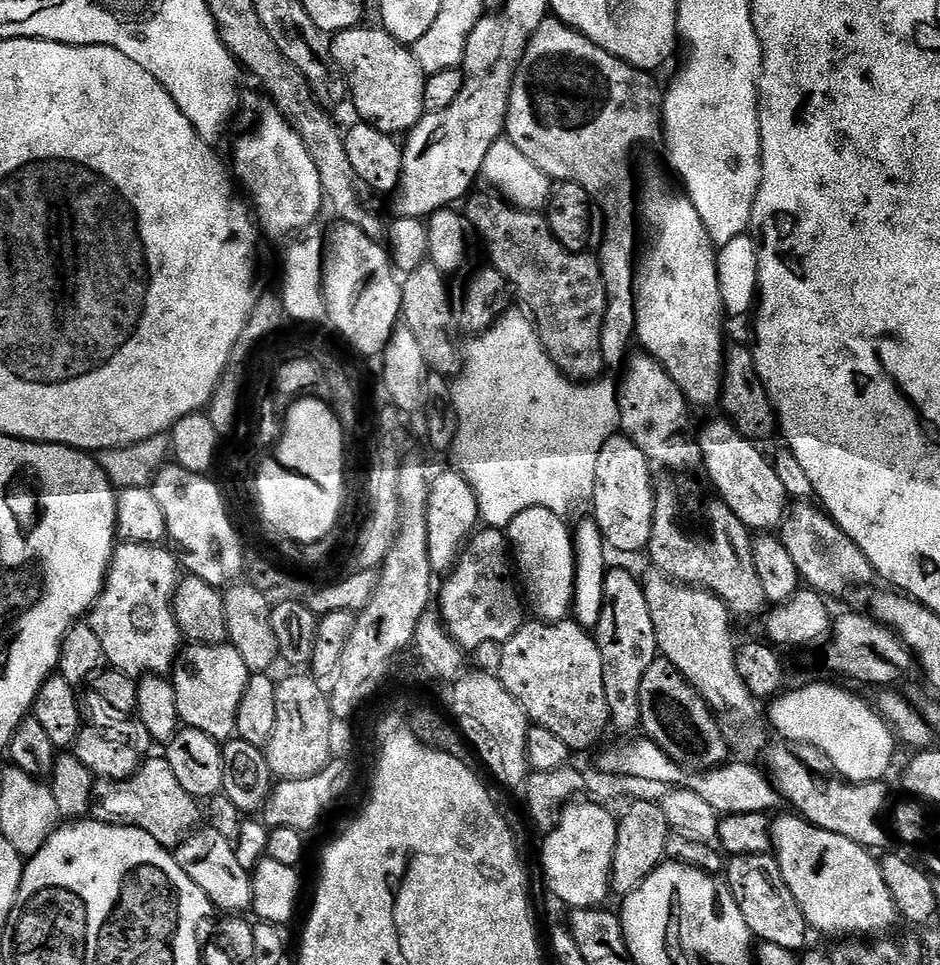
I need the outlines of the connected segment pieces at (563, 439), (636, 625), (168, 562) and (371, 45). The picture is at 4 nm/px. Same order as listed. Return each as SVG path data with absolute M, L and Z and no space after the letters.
M523 311L520 312L512 312L509 316L504 317L501 315L488 331L482 332L479 336L467 341L469 343L468 353L465 351L462 356L462 374L455 377L452 389L452 401L456 403L456 413L458 414L458 438L452 447L450 459L456 463L453 464L455 471L461 472L466 478L466 482L470 482L470 486L478 498L481 521L487 527L501 530L507 529L508 524L514 522L514 518L518 518L518 514L522 514L522 510L530 510L531 508L545 508L554 514L567 517L568 511L583 496L585 499L591 493L594 470L598 466L598 454L602 450L602 446L606 446L608 439L617 435L620 426L620 398L617 385L611 384L608 378L600 378L595 382L573 382L569 380L561 372L560 367L544 352L535 324Z
M609 567L605 574L604 605L602 606L601 620L595 626L594 635L596 645L602 654L602 686L606 690L606 706L608 718L613 729L620 732L637 731L640 728L640 691L642 690L642 677L646 670L654 666L658 659L658 649L654 638L654 622L650 618L650 606L646 606L646 594L643 583L632 572L624 568Z
M117 543L104 589L90 609L90 623L94 634L98 634L98 642L102 642L105 661L115 671L133 678L171 673L182 651L182 633L172 609L182 568L177 557L165 548L154 544Z
M361 26L342 30L331 37L332 62L336 65L346 92L352 95L352 104L363 123L369 124L374 130L384 132L388 136L407 134L415 124L426 114L423 106L423 90L426 75L420 68L413 49L406 44L400 44L386 29L381 26L368 28Z

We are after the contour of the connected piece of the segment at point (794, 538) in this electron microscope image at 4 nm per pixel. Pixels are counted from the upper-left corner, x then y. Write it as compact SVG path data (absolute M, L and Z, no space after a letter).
M796 502L788 508L783 522L780 523L778 535L782 546L786 546L786 551L790 553L790 558L794 566L798 566L798 574L801 581L811 591L820 593L825 598L831 596L844 596L847 592L852 592L855 588L860 588L863 584L868 584L874 580L872 564L862 554L862 550L856 545L841 528L834 523L831 516L824 511L823 507L815 506L808 502Z

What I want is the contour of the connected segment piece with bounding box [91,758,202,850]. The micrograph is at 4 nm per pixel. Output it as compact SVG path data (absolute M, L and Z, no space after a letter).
M148 758L130 780L97 779L92 789L91 815L105 824L142 828L162 847L172 850L201 823L202 808L196 804L199 804L197 797L186 794L186 790L178 786L178 778L174 778L174 770L170 770L170 762L166 758Z

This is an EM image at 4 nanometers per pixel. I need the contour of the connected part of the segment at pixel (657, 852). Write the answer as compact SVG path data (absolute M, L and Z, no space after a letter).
M631 801L617 826L617 845L614 846L611 891L623 898L635 890L655 868L665 863L670 829L666 814L654 801Z

